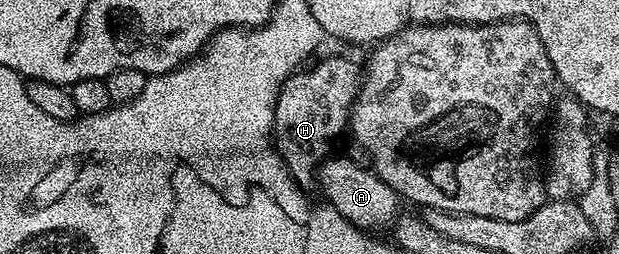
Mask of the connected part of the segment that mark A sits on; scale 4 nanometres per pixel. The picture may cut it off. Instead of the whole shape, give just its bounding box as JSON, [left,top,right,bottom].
[316,154,400,230]

